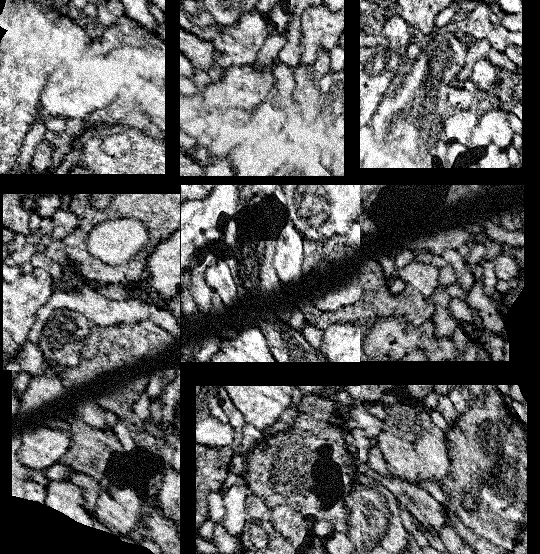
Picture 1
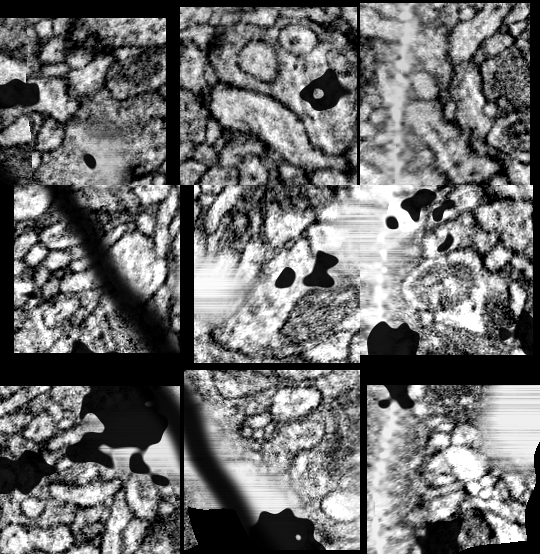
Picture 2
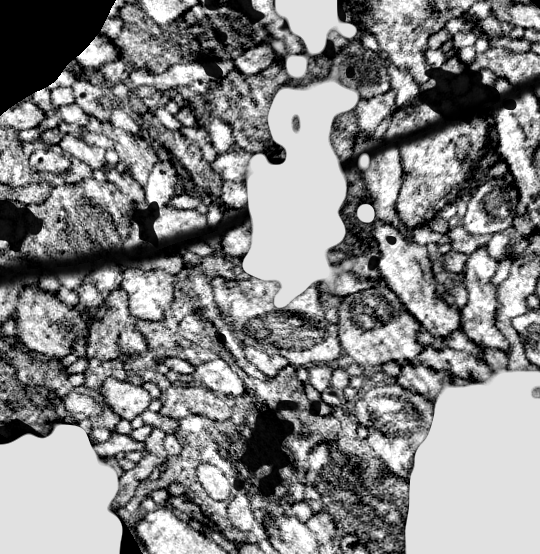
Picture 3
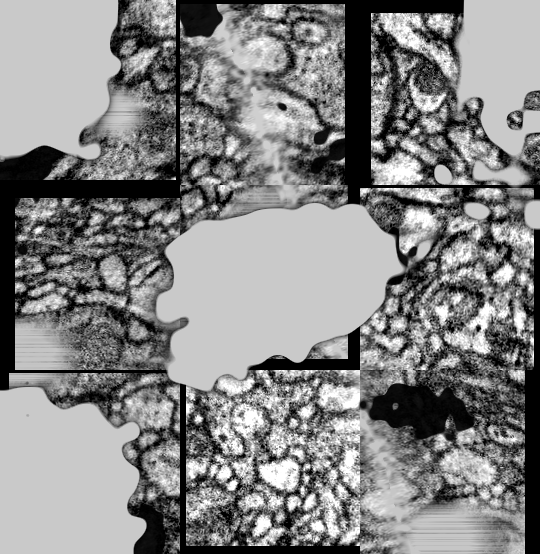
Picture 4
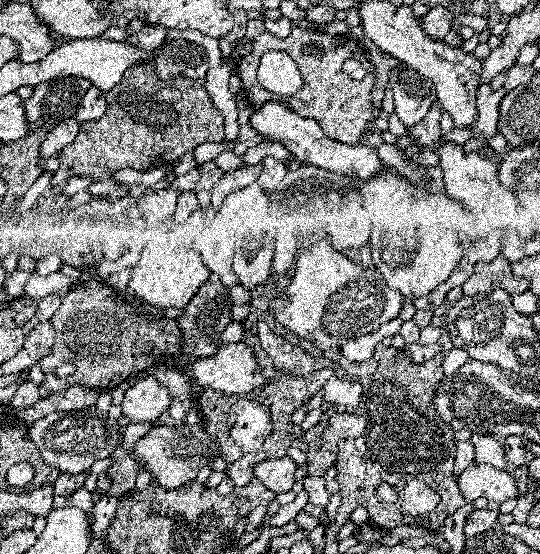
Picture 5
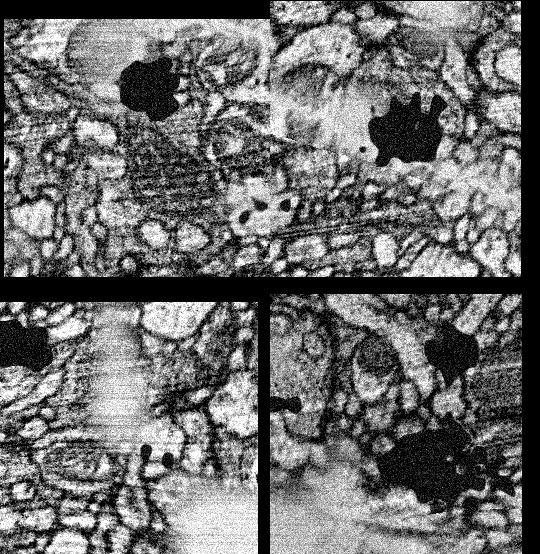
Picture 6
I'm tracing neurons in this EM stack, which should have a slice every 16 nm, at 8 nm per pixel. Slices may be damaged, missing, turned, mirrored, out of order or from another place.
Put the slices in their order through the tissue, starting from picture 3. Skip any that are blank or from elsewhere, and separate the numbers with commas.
3, 2, 4, 6, 1, 5

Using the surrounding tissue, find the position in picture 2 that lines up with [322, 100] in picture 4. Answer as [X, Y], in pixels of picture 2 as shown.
[310, 116]

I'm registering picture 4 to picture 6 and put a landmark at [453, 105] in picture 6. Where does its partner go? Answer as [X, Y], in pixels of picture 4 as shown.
[211, 124]

